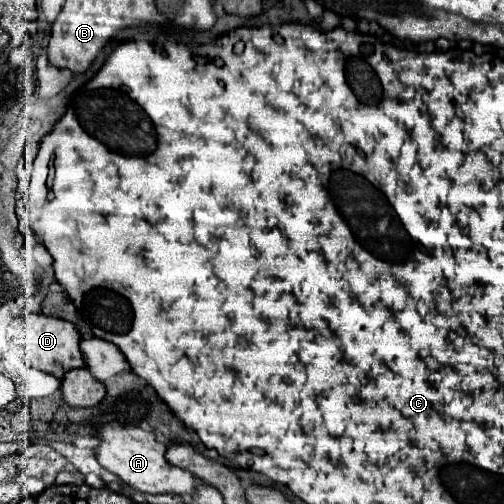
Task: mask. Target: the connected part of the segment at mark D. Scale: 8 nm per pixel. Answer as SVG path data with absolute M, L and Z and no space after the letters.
M24 314L18 316L12 324L10 324L10 334L16 338L16 342L20 342L20 352L26 364L54 374L56 378L62 378L68 370L74 368L82 368L84 358L80 352L80 334L76 330L76 326L68 320L62 318L54 318L54 316L44 316L44 314Z

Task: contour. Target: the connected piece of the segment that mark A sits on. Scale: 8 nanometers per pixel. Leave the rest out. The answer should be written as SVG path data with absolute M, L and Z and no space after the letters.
M106 422L106 424L96 424L94 436L100 440L100 444L94 448L100 466L108 468L108 472L116 474L124 484L132 486L134 490L146 494L164 494L164 492L194 494L196 492L198 478L166 462L164 458L166 444L158 442L154 432L146 432L138 426L122 426L118 422Z

